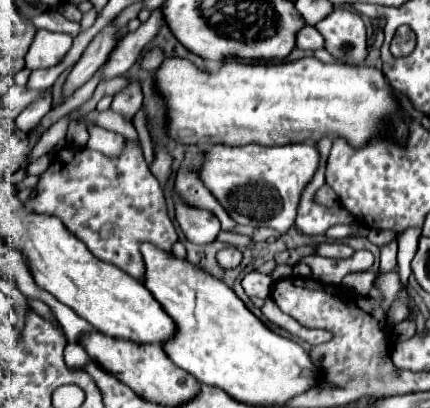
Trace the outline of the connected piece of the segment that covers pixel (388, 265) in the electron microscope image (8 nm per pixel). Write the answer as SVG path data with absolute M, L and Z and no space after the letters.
M396 239L380 247L380 273L394 269L396 265Z

